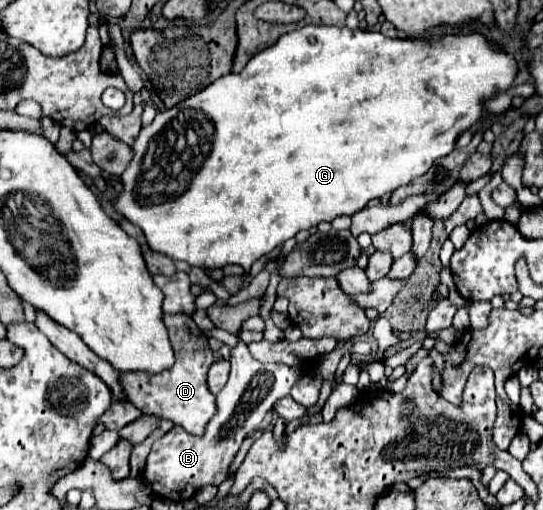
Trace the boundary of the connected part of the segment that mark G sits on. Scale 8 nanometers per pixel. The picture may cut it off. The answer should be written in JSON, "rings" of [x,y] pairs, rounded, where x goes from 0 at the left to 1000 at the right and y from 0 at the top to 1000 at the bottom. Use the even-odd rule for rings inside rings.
{"rings":[[[558,51],[551,59],[521,67],[503,90],[466,110],[440,145],[414,145],[378,176],[348,188],[333,204],[293,220],[278,247],[263,251],[256,275],[245,282],[245,314],[227,337],[227,376],[212,396],[212,408],[238,435],[256,443],[285,494],[315,502],[315,510],[341,510],[366,525],[411,525],[414,518],[440,518],[451,529],[470,510],[495,498],[506,482],[540,467],[551,451],[569,451],[587,435],[610,435],[613,427],[639,420],[650,424],[680,392],[702,388],[750,365],[761,349],[779,345],[805,310],[816,310],[838,294],[842,271],[864,255],[890,224],[893,200],[945,169],[956,145],[956,125],[945,106],[915,94],[912,82],[886,63],[867,59],[860,67],[816,67],[812,75],[713,75],[694,59],[643,59],[621,51]]]}

